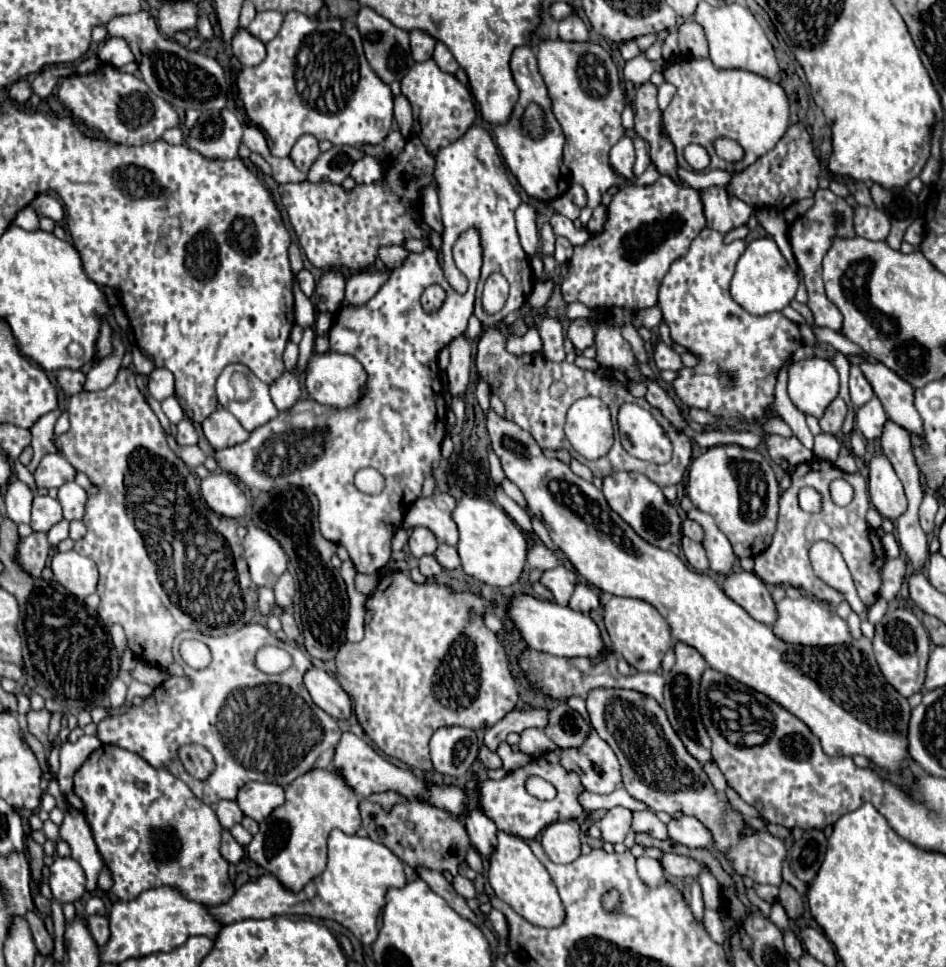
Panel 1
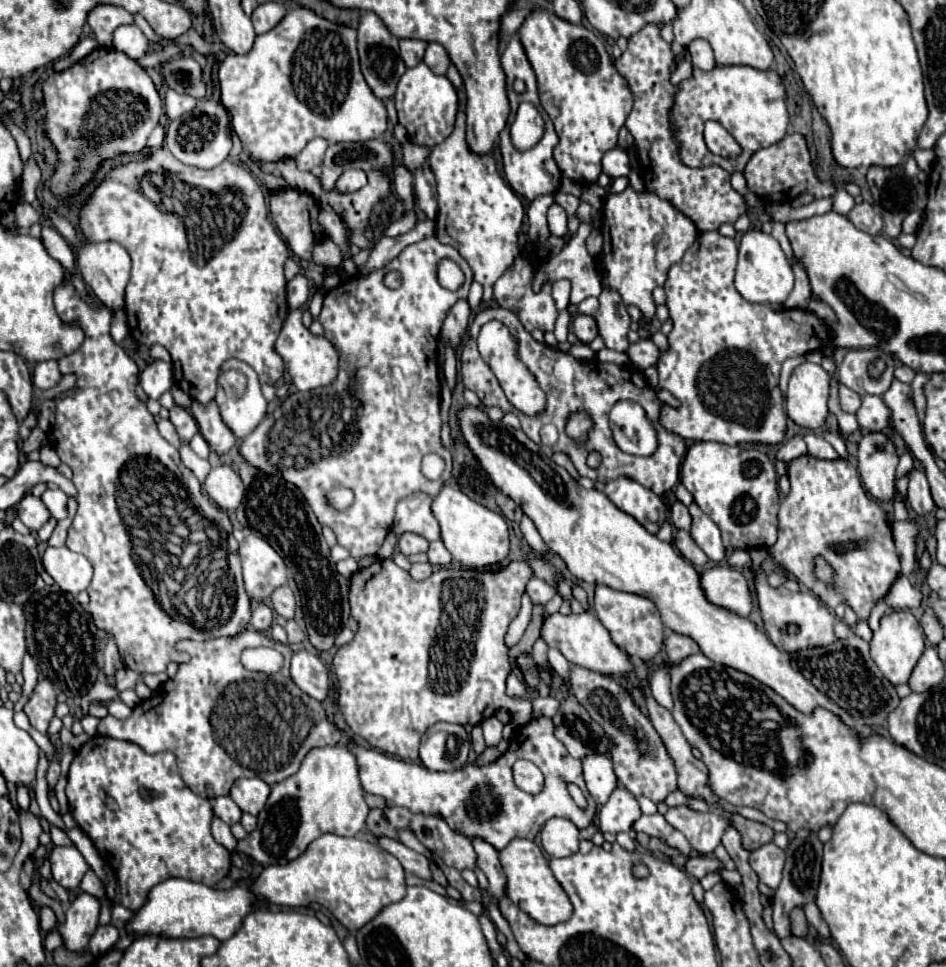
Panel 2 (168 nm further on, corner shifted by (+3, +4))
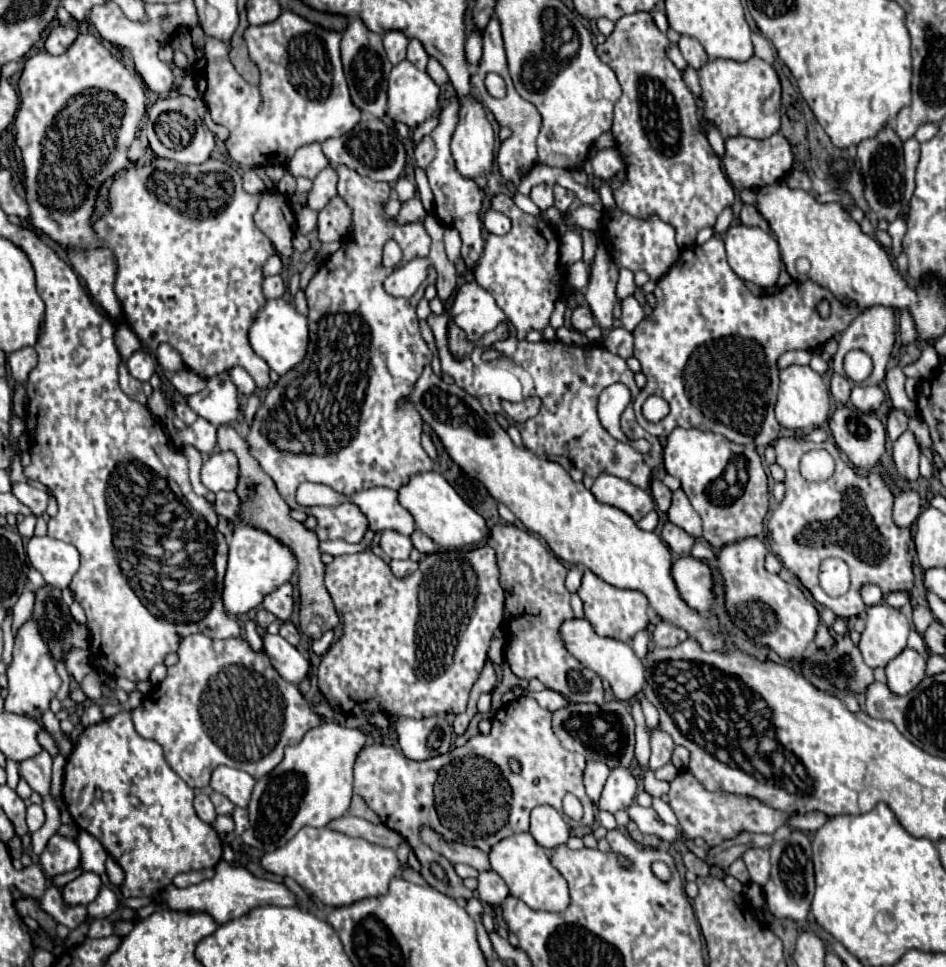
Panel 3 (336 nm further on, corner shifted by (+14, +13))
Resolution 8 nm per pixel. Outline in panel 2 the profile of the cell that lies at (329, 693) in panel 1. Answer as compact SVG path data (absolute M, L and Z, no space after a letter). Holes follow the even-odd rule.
M297 650L291 658L291 678L293 682L311 698L323 702L329 696L329 670L319 660L319 656Z

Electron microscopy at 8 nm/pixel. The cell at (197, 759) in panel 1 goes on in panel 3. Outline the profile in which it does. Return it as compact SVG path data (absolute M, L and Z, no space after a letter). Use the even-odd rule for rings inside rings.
M120 711L82 731L66 761L62 799L74 823L94 835L124 869L126 881L120 887L124 897L154 895L168 887L178 873L214 867L222 859L222 841L218 833L212 825L204 823L192 807L194 789L186 787L186 783L170 769L162 747L156 741L148 741L136 733L130 711Z

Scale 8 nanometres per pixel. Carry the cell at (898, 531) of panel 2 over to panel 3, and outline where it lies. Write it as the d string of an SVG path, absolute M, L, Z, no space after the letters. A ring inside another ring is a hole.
M902 491L894 501L894 523L898 527L910 527L920 515L920 495L916 491Z

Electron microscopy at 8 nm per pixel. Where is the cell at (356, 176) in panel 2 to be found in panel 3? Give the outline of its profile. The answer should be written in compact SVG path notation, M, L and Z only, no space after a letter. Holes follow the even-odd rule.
M326 167L314 181L312 181L312 191L308 195L308 207L312 211L322 211L332 197L336 197L336 183L338 175L332 167Z

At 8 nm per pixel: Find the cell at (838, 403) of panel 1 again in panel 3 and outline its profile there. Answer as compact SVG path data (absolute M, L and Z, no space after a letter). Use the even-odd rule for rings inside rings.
M834 373L832 379L830 379L830 391L832 391L832 397L834 397L838 403L848 403L850 391L852 391L852 383L850 383L846 377Z

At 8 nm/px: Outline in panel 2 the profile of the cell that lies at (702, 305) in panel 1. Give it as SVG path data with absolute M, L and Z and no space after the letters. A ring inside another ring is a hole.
M711 230L711 232L701 232L697 236L697 240L693 242L693 246L685 252L685 256L677 264L673 264L667 274L667 282L665 282L663 290L667 294L665 306L669 308L669 318L673 320L673 330L667 336L669 338L669 352L661 352L661 358L657 362L657 370L659 370L659 386L669 390L673 396L677 396L681 400L681 408L679 410L665 410L663 408L661 410L661 424L685 440L715 440L715 442L723 442L723 444L745 444L745 442L779 444L785 438L785 420L787 420L787 416L783 412L783 398L781 398L781 392L777 386L781 364L791 356L803 356L807 352L819 350L825 344L829 344L829 328L825 326L823 320L819 320L809 310L781 310L781 312L777 312L777 310L769 308L767 304L747 302L745 298L741 298L741 294L733 286L735 266L737 266L737 242L733 238L721 236L717 230Z

